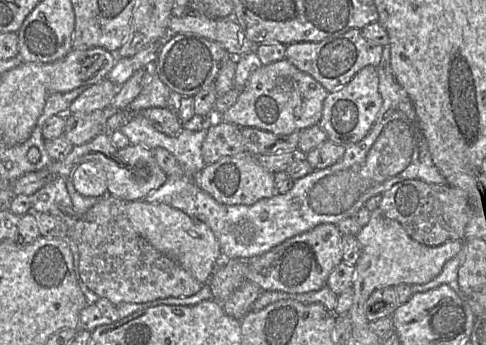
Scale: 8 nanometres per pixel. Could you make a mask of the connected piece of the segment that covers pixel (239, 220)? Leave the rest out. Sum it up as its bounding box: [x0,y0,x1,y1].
[119,46,446,259]

